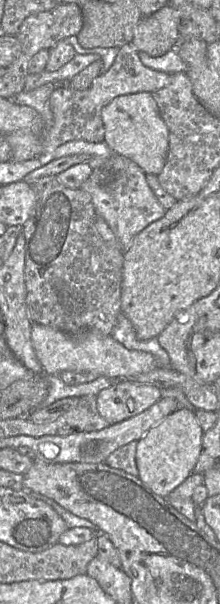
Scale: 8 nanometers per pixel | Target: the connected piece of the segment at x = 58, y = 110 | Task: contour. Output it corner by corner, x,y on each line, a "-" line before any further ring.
132,43
121,46
110,68
95,77
87,89
76,90
68,84
56,86
49,99
54,124
43,138
42,155
52,153
60,145
74,140
95,143
103,141
105,129
101,111
104,106
117,96
138,92
153,93
171,83
173,74
146,67
140,60
138,52

